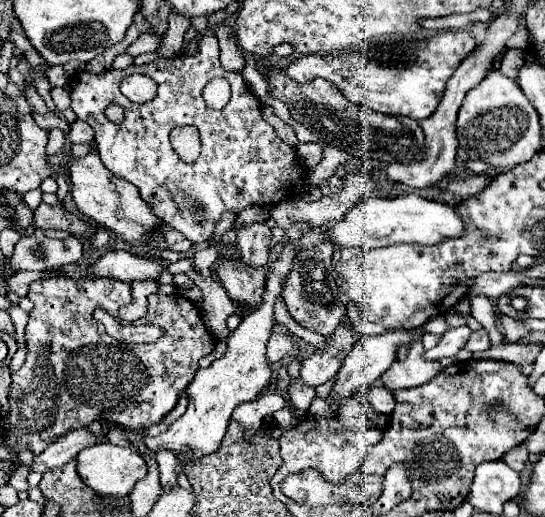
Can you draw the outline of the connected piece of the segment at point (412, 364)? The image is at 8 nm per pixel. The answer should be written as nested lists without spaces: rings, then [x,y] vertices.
[[[418,338],[408,354],[402,360],[396,360],[386,372],[384,376],[380,376],[382,384],[390,390],[400,390],[400,388],[414,388],[420,386],[428,380],[432,380],[432,376],[436,376],[436,372],[440,372],[440,364],[438,362],[426,362],[424,360],[424,346],[422,346],[422,338]]]

